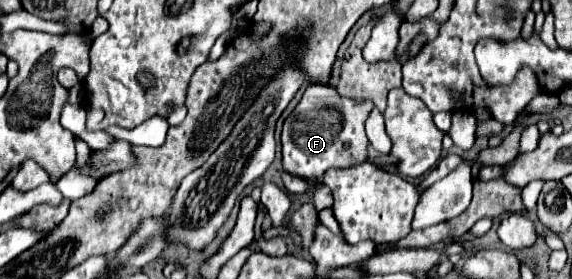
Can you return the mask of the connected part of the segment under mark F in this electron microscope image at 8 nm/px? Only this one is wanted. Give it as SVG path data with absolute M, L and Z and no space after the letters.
M309 85L297 103L295 111L285 119L283 125L283 167L293 175L321 181L323 173L331 167L353 167L367 159L367 135L365 119L371 111L367 103L349 99L349 113L343 111L345 99L329 85Z

